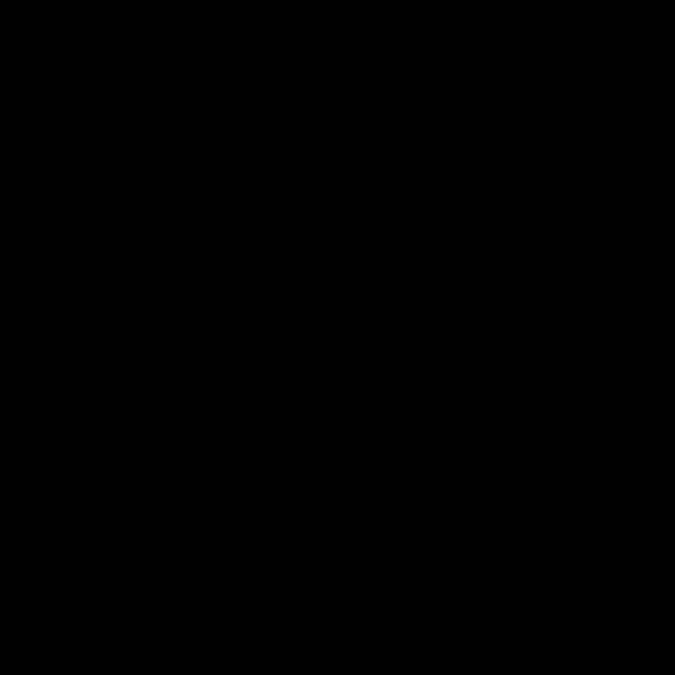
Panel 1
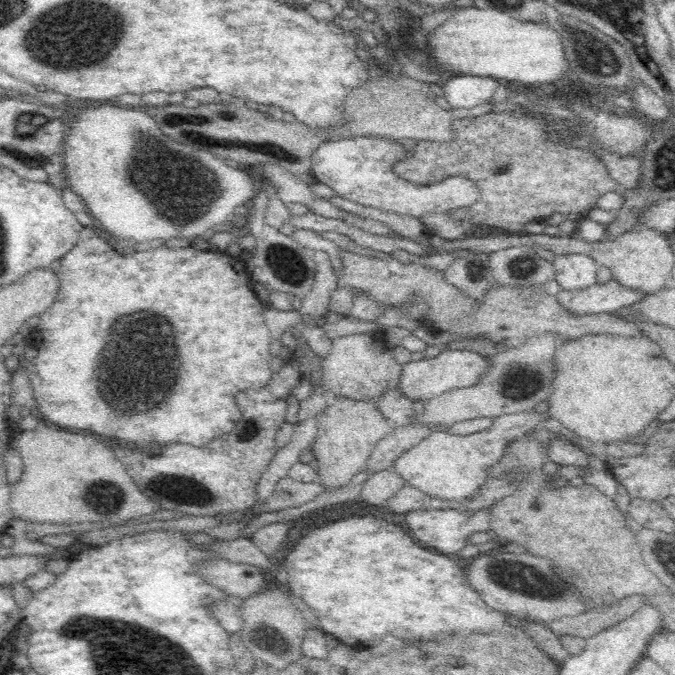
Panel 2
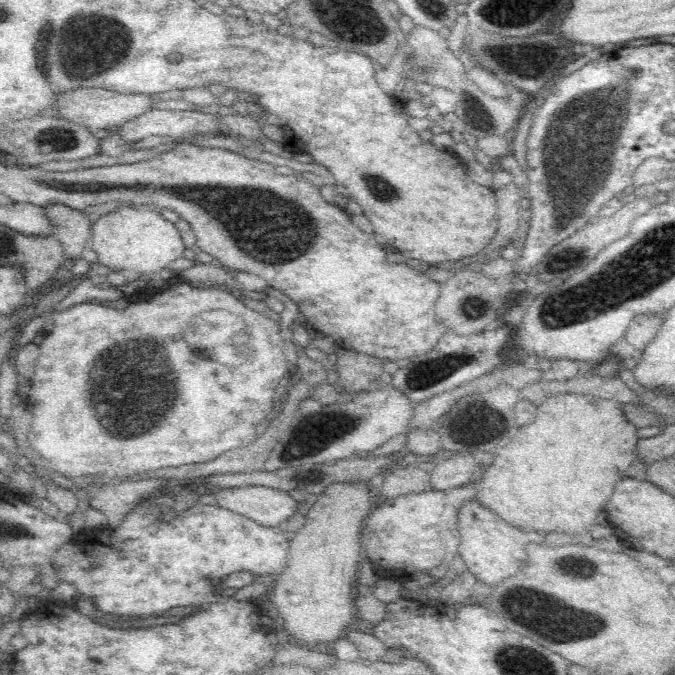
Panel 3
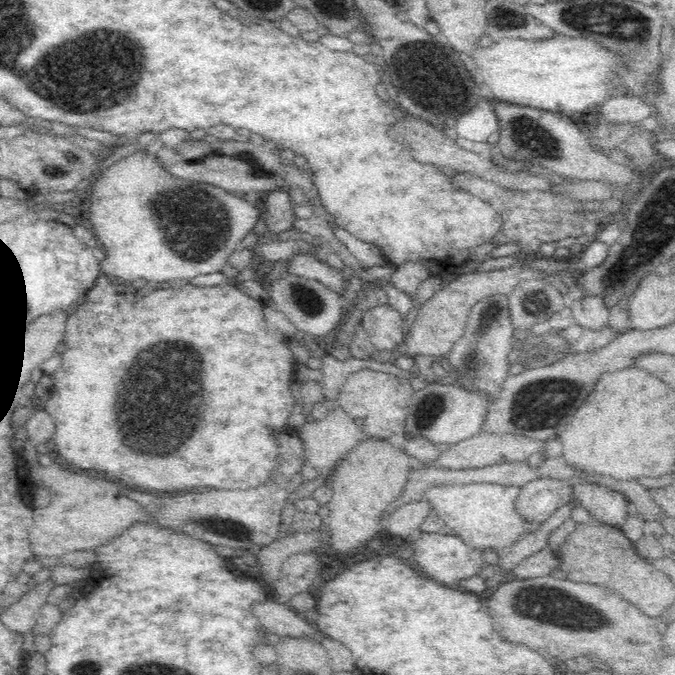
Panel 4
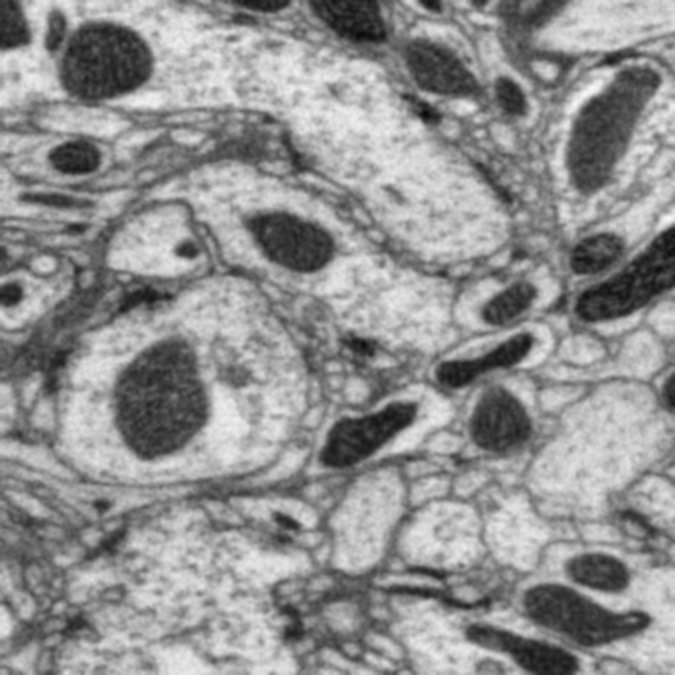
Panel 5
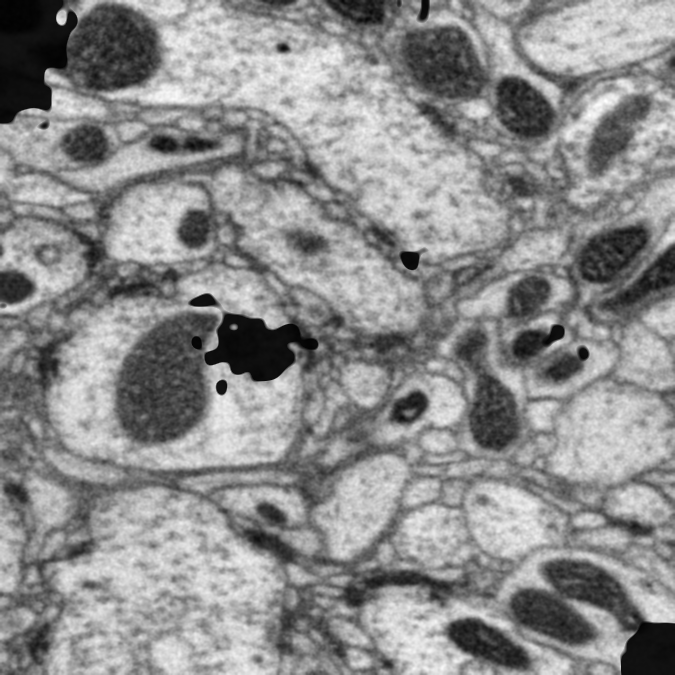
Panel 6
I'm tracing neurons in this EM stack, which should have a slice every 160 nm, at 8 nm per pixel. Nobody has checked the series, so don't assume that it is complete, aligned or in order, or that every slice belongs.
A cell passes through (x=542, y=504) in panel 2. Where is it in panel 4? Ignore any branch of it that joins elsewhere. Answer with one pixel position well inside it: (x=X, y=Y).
(x=595, y=554)

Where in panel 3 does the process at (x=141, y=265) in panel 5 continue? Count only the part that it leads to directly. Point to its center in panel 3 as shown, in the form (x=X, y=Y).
(x=128, y=239)

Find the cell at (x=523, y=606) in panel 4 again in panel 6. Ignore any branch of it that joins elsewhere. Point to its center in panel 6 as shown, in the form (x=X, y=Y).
(x=577, y=580)

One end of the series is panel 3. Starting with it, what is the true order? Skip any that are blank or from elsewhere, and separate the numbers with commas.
3, 5, 6, 4, 2

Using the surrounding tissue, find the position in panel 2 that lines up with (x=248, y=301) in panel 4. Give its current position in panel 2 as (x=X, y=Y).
(x=230, y=269)

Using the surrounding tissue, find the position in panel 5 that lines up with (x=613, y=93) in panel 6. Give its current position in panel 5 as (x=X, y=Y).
(x=604, y=86)

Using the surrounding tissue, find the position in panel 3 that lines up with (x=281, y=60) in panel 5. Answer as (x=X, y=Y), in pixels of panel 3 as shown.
(x=269, y=49)

